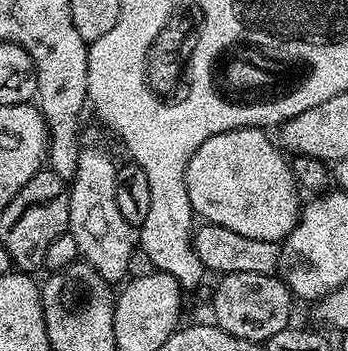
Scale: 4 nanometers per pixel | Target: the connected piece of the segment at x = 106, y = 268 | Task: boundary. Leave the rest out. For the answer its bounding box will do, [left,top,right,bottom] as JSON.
[68,146,136,281]

